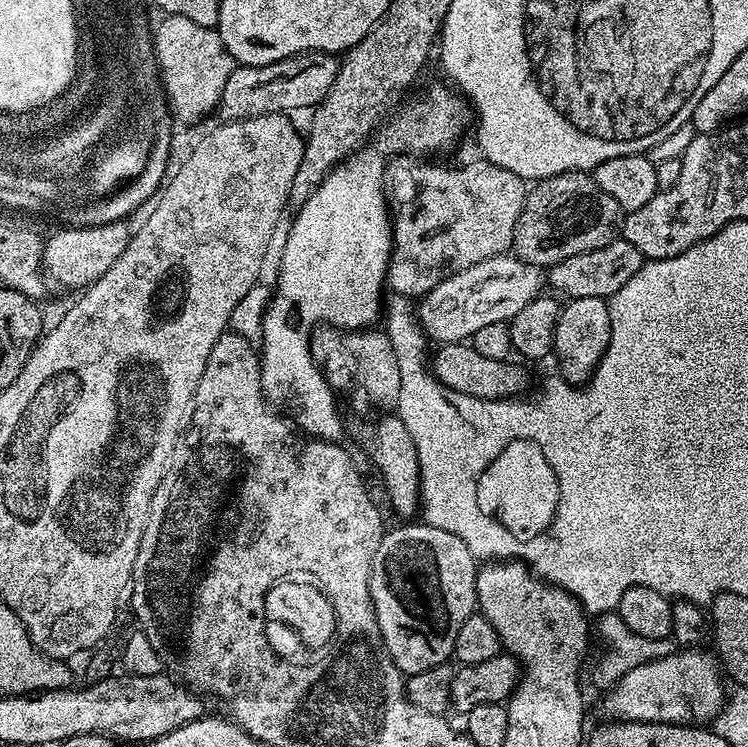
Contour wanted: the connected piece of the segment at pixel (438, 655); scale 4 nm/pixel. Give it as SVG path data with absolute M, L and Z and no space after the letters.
M416 522L385 531L370 570L370 598L384 645L392 661L408 676L449 663L462 622L478 608L478 560L470 546L450 530L438 530L426 522L412 523Z

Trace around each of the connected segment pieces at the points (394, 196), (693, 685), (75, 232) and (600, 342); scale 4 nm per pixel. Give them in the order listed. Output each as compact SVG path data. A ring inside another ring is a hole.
M400 154L397 157L397 160L387 161L384 169L384 187L392 222L392 257L388 259L386 284L395 295L422 298L430 290L434 290L434 286L438 286L438 282L442 282L470 266L478 266L478 262L486 262L486 258L503 256L511 249L514 226L518 226L518 214L522 214L522 206L526 202L529 190L529 185L521 176L514 174L510 170L502 170L502 166L494 166L489 160L483 158L476 158L473 164L464 164L461 168L439 168L436 164L419 164L416 161L419 159L413 158L408 154Z
M673 650L668 656L648 660L627 672L617 684L603 693L604 712L608 715L605 717L659 724L715 720L726 703L726 688L723 688L725 677L717 657L711 651L700 651L704 650Z
M124 220L114 221L108 225L96 225L89 227L64 226L52 237L47 237L44 243L44 267L47 279L64 288L76 288L83 290L93 284L114 262L118 262L118 254L126 250L130 237L130 228Z
M571 298L561 307L558 314L558 326L554 330L552 356L560 363L559 375L573 386L583 386L595 374L596 368L602 362L606 350L610 346L610 310L608 300L602 298Z

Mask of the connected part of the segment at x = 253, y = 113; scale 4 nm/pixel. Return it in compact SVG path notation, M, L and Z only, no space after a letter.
M301 52L298 56L291 56L285 60L279 60L273 64L263 64L255 68L249 64L241 64L233 67L230 78L226 78L226 86L222 90L222 98L218 105L218 116L221 121L245 120L246 118L258 118L262 114L296 114L299 108L315 109L321 104L334 86L334 78L340 69L340 60L330 52Z

